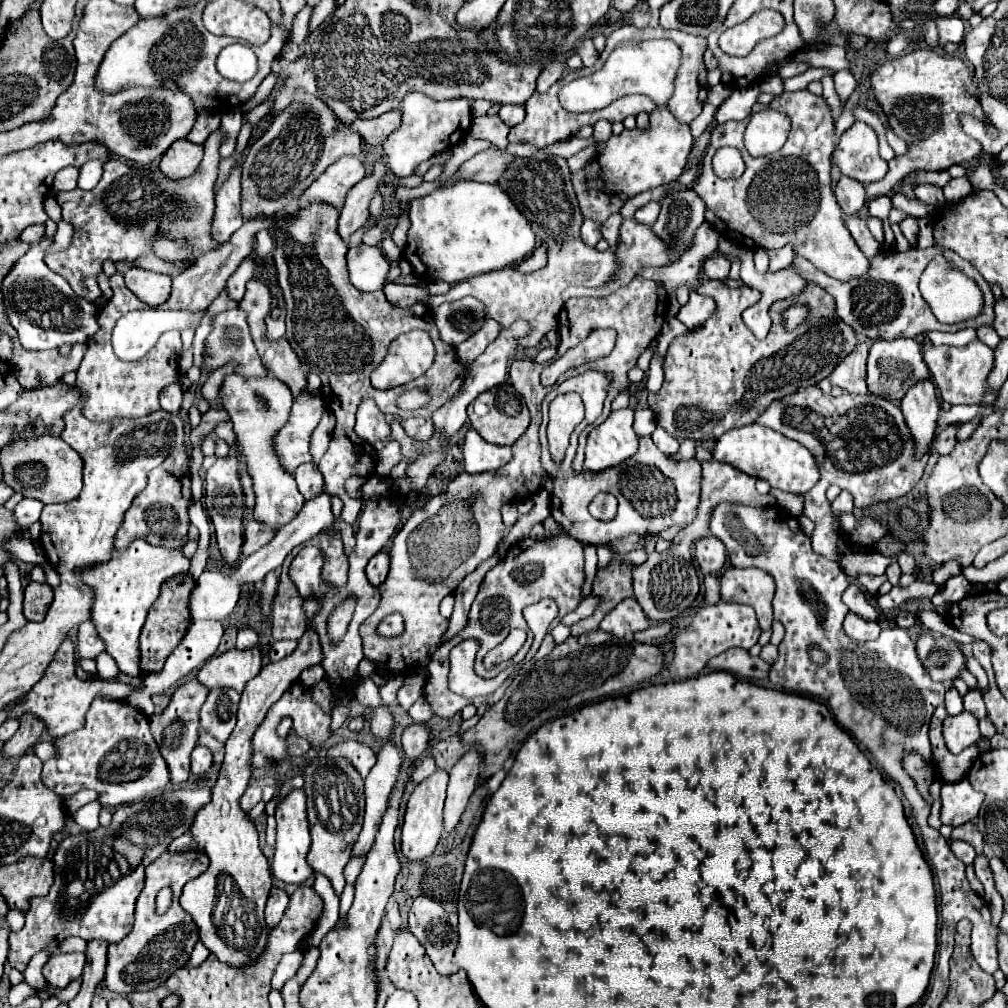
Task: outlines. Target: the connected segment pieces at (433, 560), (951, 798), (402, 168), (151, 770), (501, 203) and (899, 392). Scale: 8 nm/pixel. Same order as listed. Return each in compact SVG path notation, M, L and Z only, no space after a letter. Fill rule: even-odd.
M513 359L509 365L511 383L525 397L531 411L529 429L517 443L513 443L513 459L499 471L475 475L459 473L449 483L447 491L431 497L431 501L415 509L401 531L393 537L393 547L389 551L391 571L387 575L387 581L379 585L381 603L361 629L363 653L365 659L375 665L375 671L391 675L391 661L401 661L401 669L395 669L397 673L415 673L417 669L427 667L433 653L443 641L441 637L445 637L449 629L449 619L439 615L441 599L449 593L455 593L457 585L483 559L497 551L499 541L505 537L505 525L499 511L501 505L531 497L541 487L535 483L535 479L541 479L545 475L539 461L541 447L537 431L542 422L541 403L551 390L543 387L540 382L541 372L546 366L547 363L535 363L527 359ZM473 523L477 523L477 531L473 531ZM393 611L399 611L405 617L405 631L397 639L383 639L375 633L375 627L385 615Z
M967 779L941 787L941 823L959 827L977 817L985 795L975 791Z
M409 93L401 103L403 123L401 127L383 143L383 153L387 157L389 169L397 177L409 177L415 173L417 165L427 161L429 157L451 149L461 141L463 131L467 135L471 125L471 105L467 99L451 99L451 101L435 101L425 93Z
M93 701L87 713L87 725L55 737L53 745L55 757L43 763L43 783L63 801L81 789L93 789L103 807L117 807L155 797L169 785L169 771L149 731L149 719L127 701ZM111 753L115 753L117 759L105 761Z
M459 181L453 187L435 189L425 197L413 199L409 219L411 227L403 257L425 283L445 279L455 285L481 273L511 267L535 247L535 233L527 219L509 201L507 193L489 183Z
M893 339L893 341L873 341L867 359L867 387L869 393L885 397L899 403L905 393L915 387L919 381L929 379L929 369L923 361L921 347L915 339Z

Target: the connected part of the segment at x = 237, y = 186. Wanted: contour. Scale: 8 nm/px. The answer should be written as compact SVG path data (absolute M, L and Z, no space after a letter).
M233 167L227 183L219 189L215 197L215 215L211 225L211 236L219 244L228 241L233 233L243 225L241 215L241 167Z

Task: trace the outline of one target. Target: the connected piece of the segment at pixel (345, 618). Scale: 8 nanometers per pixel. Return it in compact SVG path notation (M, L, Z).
M349 595L345 601L335 605L335 609L331 611L331 615L327 619L327 633L329 633L331 641L333 641L333 645L339 642L346 633L355 605L357 605L355 597Z

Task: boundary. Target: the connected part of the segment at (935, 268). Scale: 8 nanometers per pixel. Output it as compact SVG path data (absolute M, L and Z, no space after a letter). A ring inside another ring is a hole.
M937 253L927 265L927 269L923 271L919 291L941 323L959 323L959 321L971 319L981 311L981 305L983 305L983 295L977 289L977 285L957 269L949 267L949 263L945 263L943 253Z

